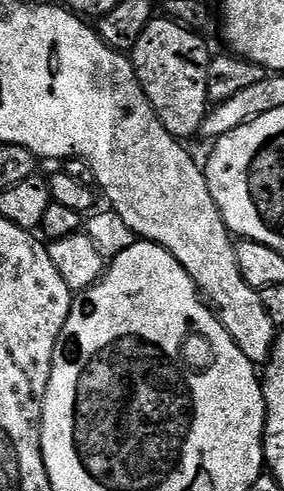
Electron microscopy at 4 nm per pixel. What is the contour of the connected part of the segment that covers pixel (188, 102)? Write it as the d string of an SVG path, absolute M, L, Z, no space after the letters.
M155 18L144 26L144 34L140 34L140 42L136 42L132 50L134 73L152 110L160 118L164 130L182 142L189 136L199 135L210 104L208 66L212 52L198 36L201 35L195 29L177 20Z

